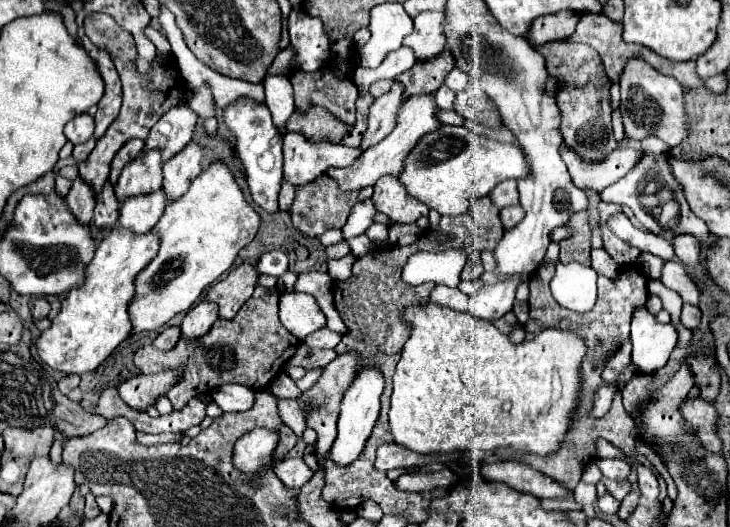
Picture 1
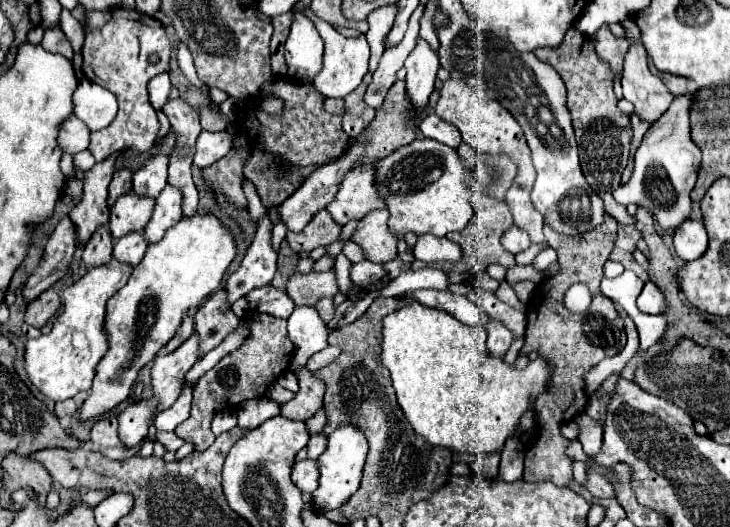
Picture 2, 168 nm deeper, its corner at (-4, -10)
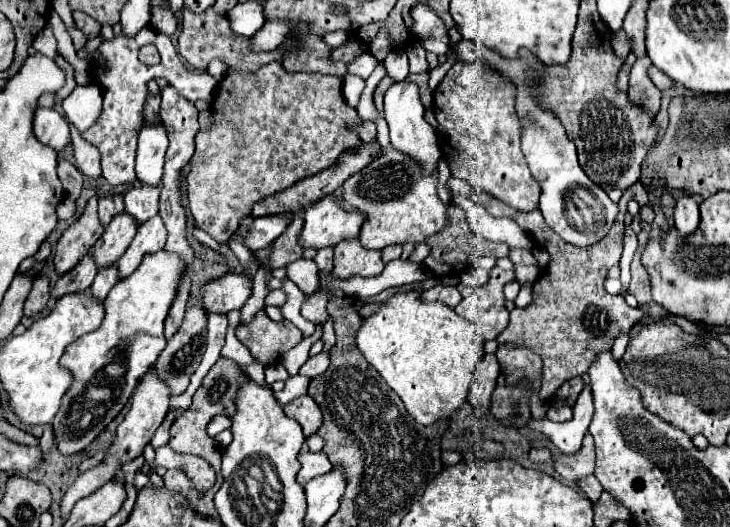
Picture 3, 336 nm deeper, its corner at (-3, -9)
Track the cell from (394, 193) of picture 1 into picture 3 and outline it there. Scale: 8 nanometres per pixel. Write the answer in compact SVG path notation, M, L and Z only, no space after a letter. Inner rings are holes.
M353 237L351 241L339 241L339 245L335 245L333 273L337 277L353 277L353 275L371 277L381 273L383 267L385 263L381 259L381 251L363 249L363 245L359 245L359 237Z

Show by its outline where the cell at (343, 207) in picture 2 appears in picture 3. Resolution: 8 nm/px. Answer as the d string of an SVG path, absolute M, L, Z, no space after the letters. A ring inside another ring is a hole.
M339 193L323 197L305 209L305 225L299 237L303 247L327 247L337 245L341 239L355 237L365 221L365 215L359 211L341 209Z

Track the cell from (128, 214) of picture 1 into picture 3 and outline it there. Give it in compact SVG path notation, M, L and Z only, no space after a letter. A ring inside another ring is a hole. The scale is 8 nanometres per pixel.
M117 263L109 265L107 269L101 269L91 285L91 291L97 299L105 299L105 295L109 293L109 289L119 281L119 271L117 271Z

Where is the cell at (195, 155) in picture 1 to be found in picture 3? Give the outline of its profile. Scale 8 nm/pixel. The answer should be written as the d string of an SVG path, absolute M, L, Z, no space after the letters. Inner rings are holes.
M155 215L151 221L145 221L143 225L139 225L139 231L137 231L135 239L131 241L129 249L117 261L121 279L129 277L139 267L145 253L155 253L155 251L163 249L165 241L167 241L167 229L163 225L163 217Z

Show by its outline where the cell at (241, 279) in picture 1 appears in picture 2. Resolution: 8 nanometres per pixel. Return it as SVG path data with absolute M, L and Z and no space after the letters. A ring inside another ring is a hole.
M216 290L210 294L208 302L202 302L198 306L198 312L194 316L194 330L200 336L200 344L198 344L198 360L210 352L212 348L216 348L222 340L224 334L228 334L228 330L236 328L236 322L240 322L238 316L234 316L232 310L228 310L226 314L220 314L220 306L226 302L224 298L224 290Z

